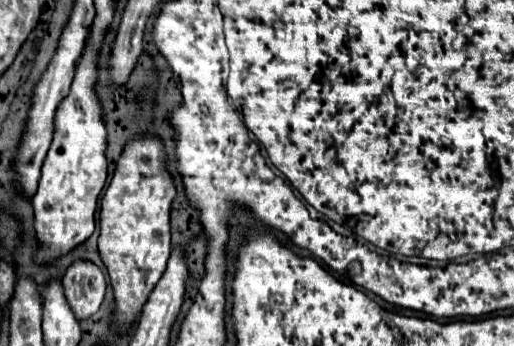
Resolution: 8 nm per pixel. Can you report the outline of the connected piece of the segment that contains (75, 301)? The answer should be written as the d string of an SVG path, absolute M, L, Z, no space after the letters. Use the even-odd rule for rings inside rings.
M77 259L67 267L63 277L65 297L77 319L87 319L99 311L105 297L105 275L103 271L87 259Z

